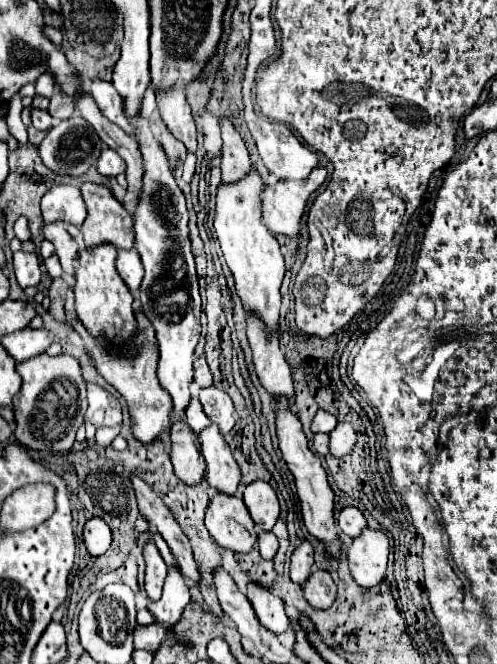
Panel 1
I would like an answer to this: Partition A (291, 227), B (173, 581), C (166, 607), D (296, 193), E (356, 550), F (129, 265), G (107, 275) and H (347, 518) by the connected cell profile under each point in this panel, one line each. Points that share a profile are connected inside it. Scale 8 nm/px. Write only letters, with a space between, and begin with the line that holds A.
A D
B C
E
F
G
H

